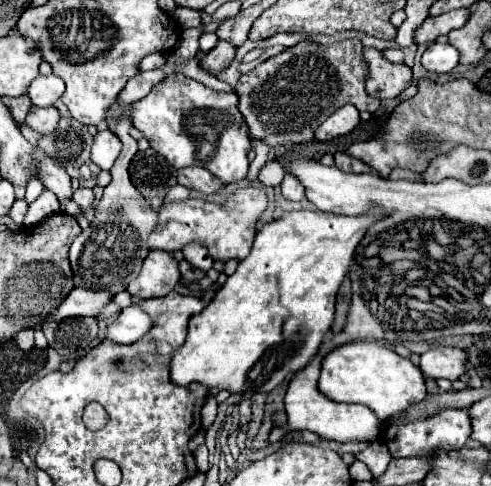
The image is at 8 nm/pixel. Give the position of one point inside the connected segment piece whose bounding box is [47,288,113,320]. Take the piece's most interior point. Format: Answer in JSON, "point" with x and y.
{"point":[81,302]}

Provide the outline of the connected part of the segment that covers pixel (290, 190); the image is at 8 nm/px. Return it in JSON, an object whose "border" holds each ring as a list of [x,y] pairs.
{"border":[[[285,174],[283,182],[281,182],[281,190],[283,190],[283,196],[287,200],[295,200],[295,202],[301,202],[305,198],[305,190],[303,190],[303,184],[299,182],[299,178],[295,178],[293,174]]]}

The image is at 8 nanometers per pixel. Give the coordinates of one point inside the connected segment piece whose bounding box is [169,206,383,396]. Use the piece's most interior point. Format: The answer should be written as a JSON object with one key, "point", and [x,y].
{"point":[234,343]}

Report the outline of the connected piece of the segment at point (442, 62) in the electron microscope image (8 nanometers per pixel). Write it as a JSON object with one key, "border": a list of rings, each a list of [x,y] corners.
{"border":[[[433,42],[427,46],[427,50],[421,56],[421,64],[429,70],[429,72],[451,72],[457,64],[459,64],[459,54],[451,44],[439,44]]]}

